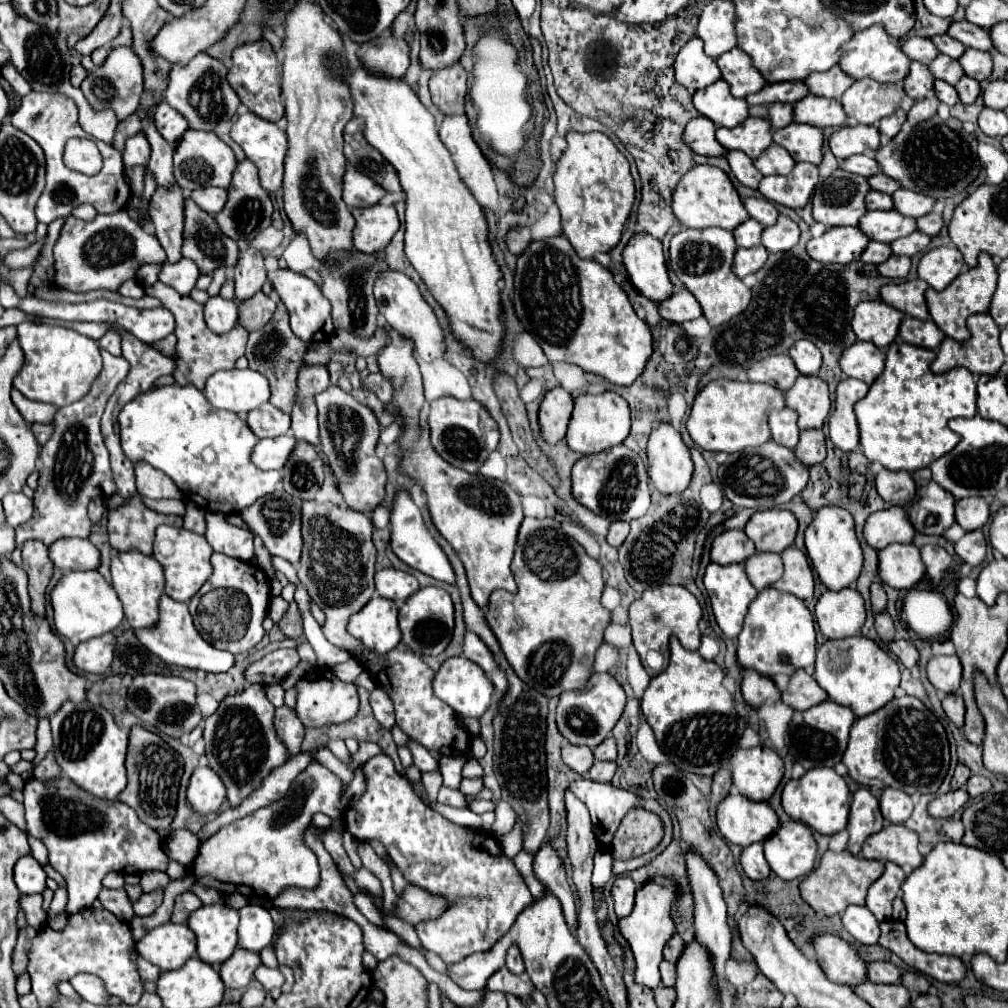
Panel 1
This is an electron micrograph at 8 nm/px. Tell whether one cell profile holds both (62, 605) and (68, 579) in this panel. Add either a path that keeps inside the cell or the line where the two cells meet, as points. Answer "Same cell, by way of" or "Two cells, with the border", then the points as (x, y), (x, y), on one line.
Same cell, by way of (67, 592)

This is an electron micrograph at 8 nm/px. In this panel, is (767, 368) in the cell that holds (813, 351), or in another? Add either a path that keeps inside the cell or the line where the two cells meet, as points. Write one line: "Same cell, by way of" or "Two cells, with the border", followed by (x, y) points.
Two cells, with the border (788, 353), (788, 355), (792, 358), (792, 361), (795, 363), (797, 370), (800, 370), (800, 374)

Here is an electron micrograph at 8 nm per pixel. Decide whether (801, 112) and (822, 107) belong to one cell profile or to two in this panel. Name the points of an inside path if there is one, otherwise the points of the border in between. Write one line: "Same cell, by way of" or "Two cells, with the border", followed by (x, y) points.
Same cell, by way of (819, 110)

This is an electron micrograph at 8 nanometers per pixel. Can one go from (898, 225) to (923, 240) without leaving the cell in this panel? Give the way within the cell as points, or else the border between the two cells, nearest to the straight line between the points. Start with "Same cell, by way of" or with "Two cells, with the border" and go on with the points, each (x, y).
Two cells, with the border (891, 245), (891, 242), (894, 242), (899, 238), (904, 238), (905, 236), (910, 236), (911, 234), (914, 234), (918, 229)

